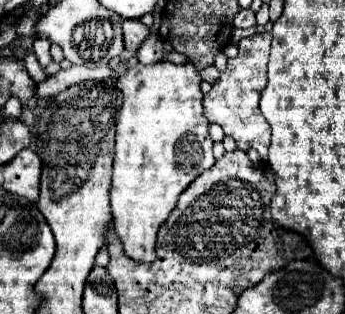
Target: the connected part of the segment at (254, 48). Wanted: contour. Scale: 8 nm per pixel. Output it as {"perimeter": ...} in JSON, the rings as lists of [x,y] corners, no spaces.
{"perimeter":[[[255,33],[253,37],[243,37],[237,41],[239,55],[227,61],[227,71],[221,73],[219,81],[213,83],[213,89],[203,95],[203,109],[205,117],[211,123],[219,123],[225,135],[237,141],[241,151],[257,149],[261,159],[267,159],[271,127],[259,111],[259,97],[263,93],[263,85],[267,83],[267,61],[269,61],[269,45],[271,33]]]}

